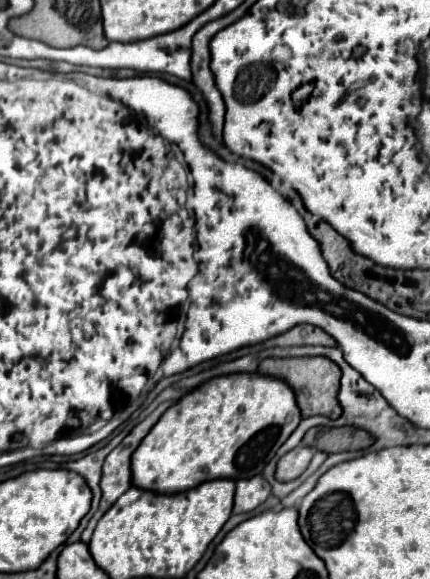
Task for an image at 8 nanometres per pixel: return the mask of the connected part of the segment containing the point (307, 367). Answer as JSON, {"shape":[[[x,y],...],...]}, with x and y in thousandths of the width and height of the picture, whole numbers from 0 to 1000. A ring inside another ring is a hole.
{"shape":[[[623,617],[605,627],[605,634],[600,634],[600,644],[651,651],[665,661],[674,661],[674,668],[688,679],[688,693],[702,710],[702,720],[758,717],[767,724],[786,724],[795,717],[795,703],[786,696],[791,634],[777,623],[767,623],[763,617],[758,617],[758,627],[753,627],[753,617],[660,617],[660,620]],[[753,630],[758,630],[758,637],[753,637]]]}

